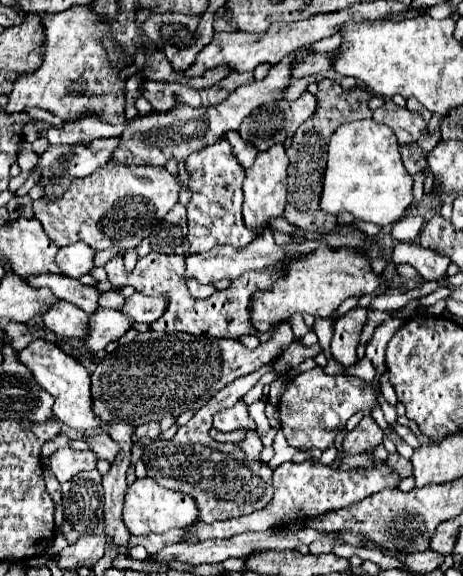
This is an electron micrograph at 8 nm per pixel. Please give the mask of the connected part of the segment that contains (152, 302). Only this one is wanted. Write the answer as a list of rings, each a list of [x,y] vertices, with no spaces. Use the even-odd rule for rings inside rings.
[[[133,294],[127,302],[123,312],[129,314],[135,322],[155,322],[163,316],[167,310],[167,298],[165,296],[143,296],[143,294]]]

